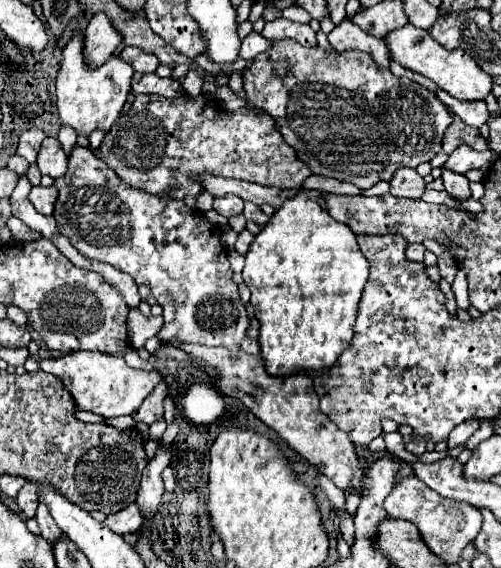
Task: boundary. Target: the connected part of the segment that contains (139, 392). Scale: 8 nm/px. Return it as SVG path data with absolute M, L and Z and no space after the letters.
M74 351L58 359L40 359L38 365L46 373L62 379L78 409L86 409L102 417L132 415L160 383L160 375L156 371L132 369L120 355L102 355L100 351Z

